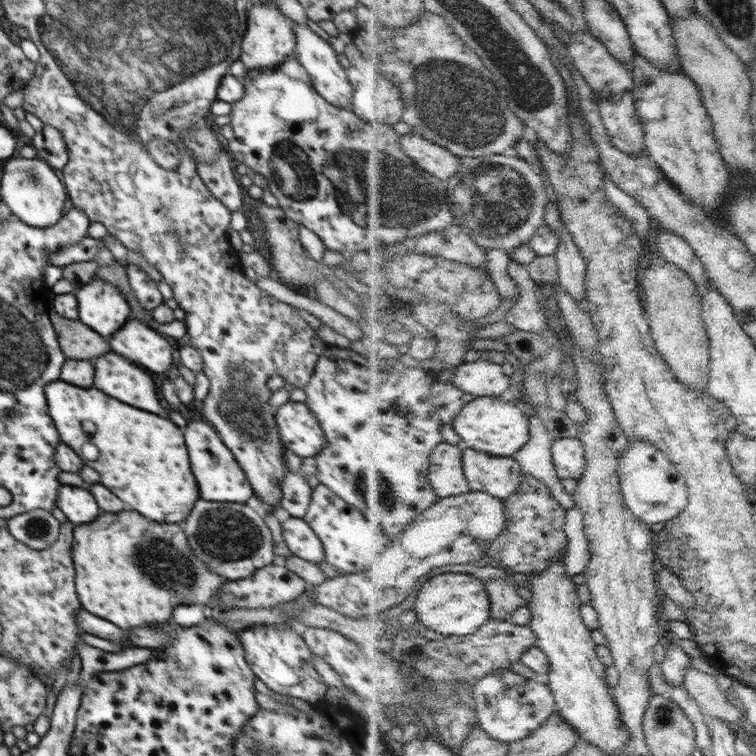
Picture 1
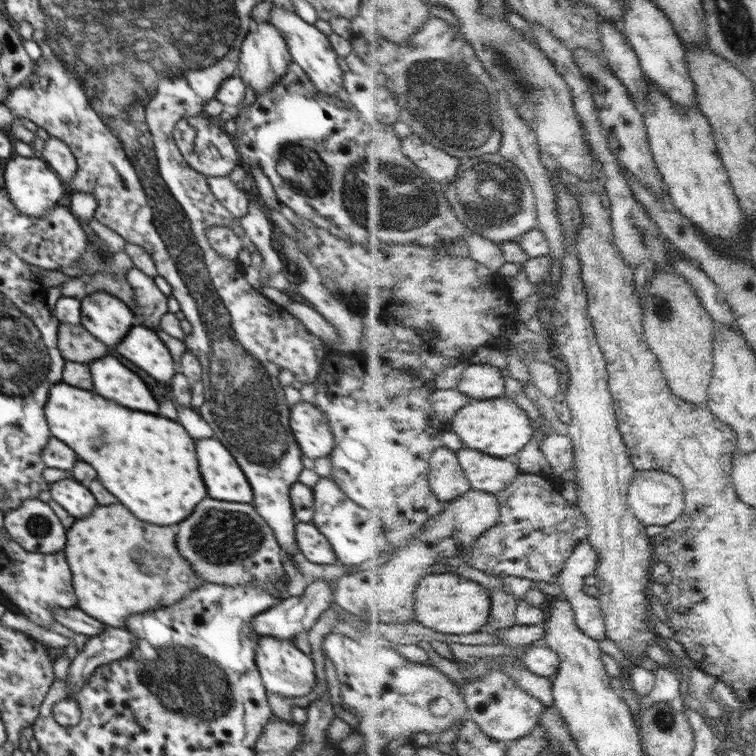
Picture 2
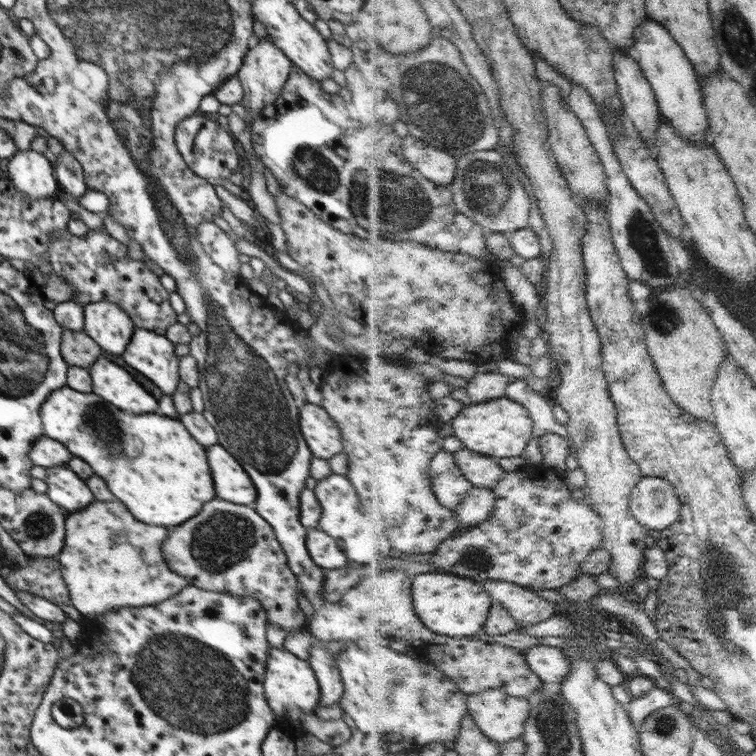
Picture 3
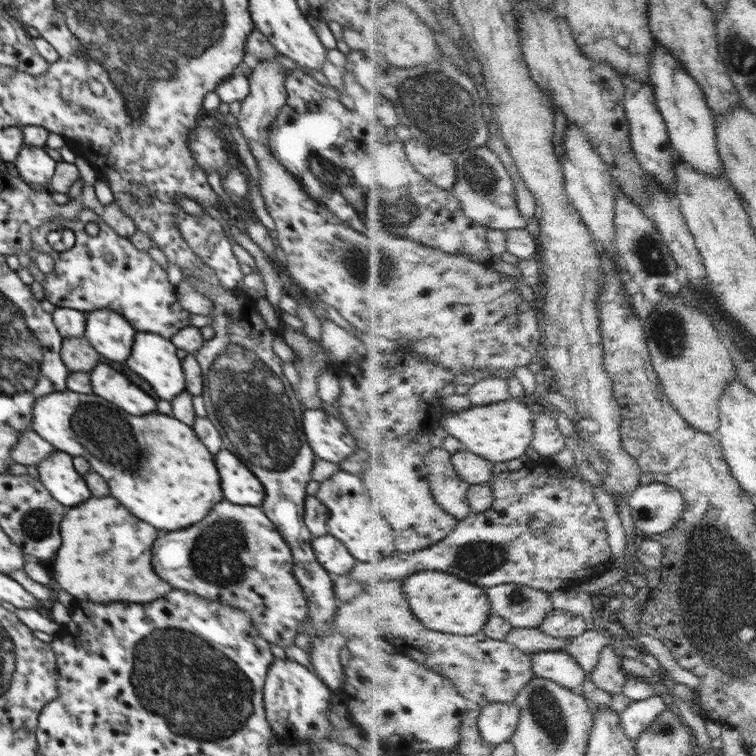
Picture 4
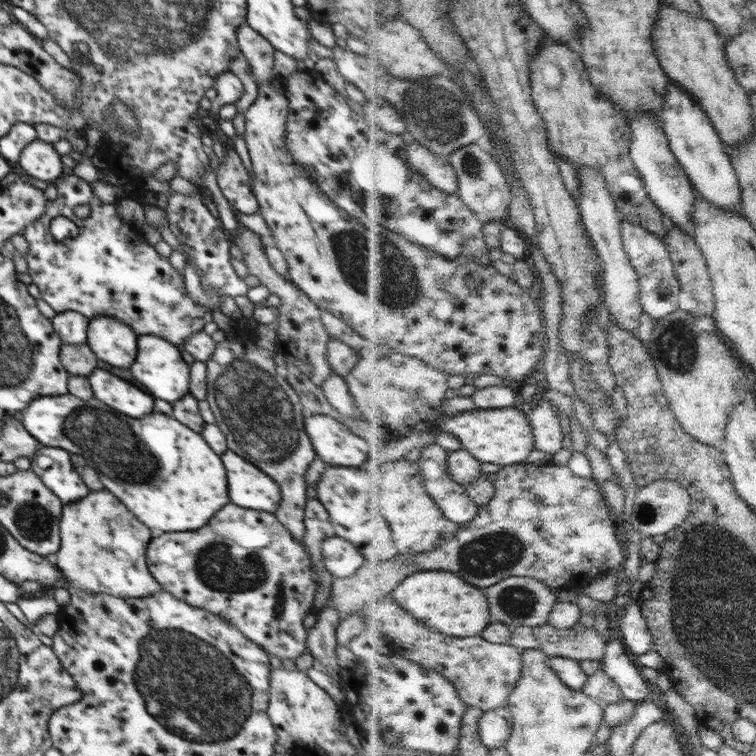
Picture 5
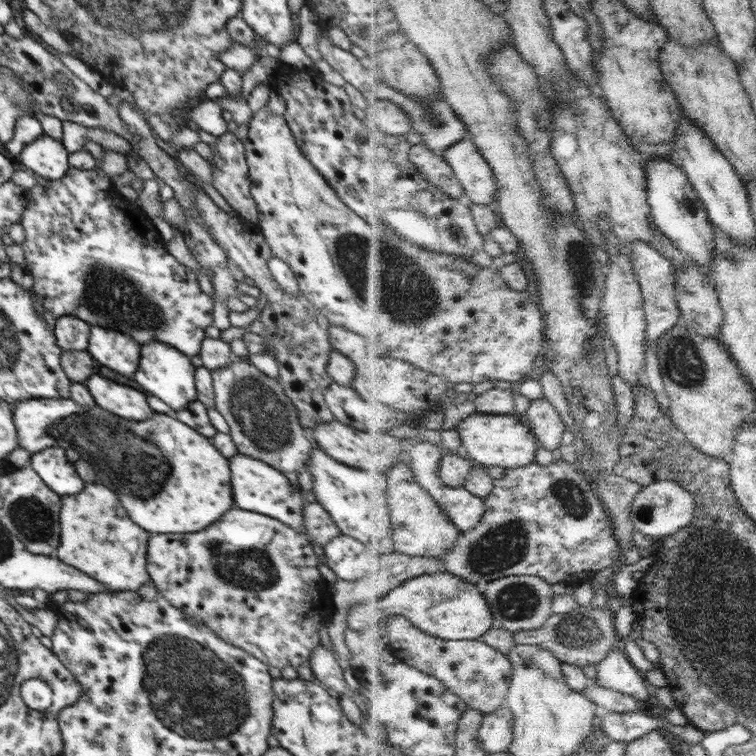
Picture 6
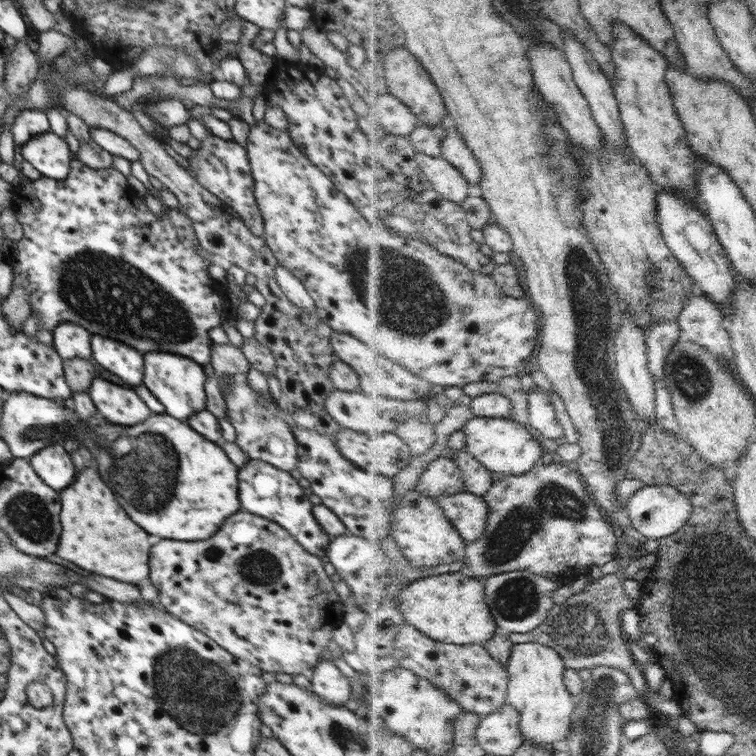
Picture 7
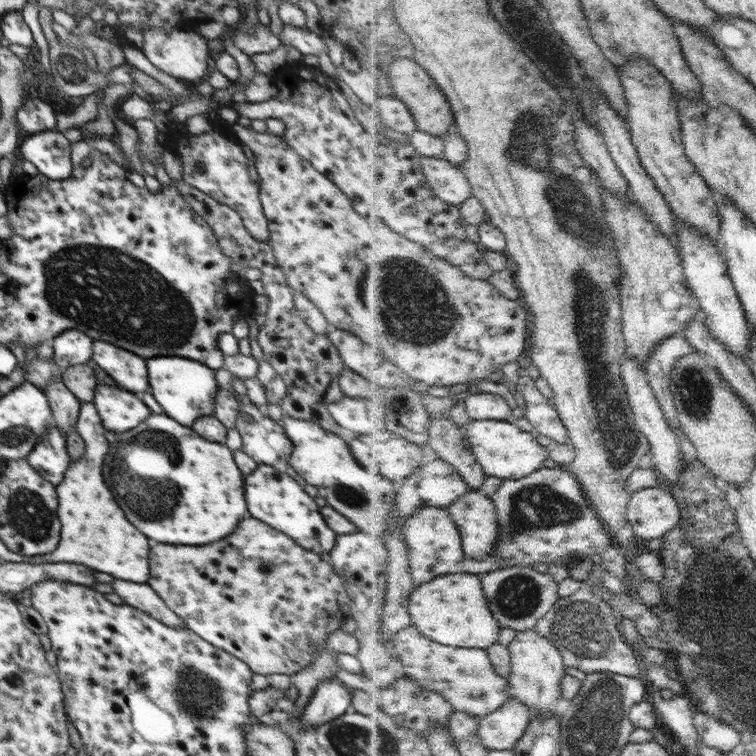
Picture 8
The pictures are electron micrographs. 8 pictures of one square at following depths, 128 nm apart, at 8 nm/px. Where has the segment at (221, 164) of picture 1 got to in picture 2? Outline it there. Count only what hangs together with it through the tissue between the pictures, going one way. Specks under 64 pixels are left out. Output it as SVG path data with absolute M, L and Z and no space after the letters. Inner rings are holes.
M228 174L222 177L208 176L206 180L214 197L232 213L232 216L240 218L248 214L251 189L241 191Z

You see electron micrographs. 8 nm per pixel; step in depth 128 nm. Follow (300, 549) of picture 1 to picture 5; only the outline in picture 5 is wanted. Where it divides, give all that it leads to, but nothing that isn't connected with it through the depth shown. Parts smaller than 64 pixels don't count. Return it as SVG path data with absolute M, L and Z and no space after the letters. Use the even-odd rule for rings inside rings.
M336 536L322 542L320 553L325 567L334 578L352 576L366 562L356 546Z

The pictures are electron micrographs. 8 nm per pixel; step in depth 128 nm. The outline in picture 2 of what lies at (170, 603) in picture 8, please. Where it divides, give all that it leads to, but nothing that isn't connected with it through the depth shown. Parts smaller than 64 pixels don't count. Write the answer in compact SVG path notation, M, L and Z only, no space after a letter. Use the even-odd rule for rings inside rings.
M204 498L196 510L178 524L176 548L186 558L196 576L212 584L236 586L249 584L272 589L277 579L285 574L282 561L285 553L268 523L252 504L218 502Z

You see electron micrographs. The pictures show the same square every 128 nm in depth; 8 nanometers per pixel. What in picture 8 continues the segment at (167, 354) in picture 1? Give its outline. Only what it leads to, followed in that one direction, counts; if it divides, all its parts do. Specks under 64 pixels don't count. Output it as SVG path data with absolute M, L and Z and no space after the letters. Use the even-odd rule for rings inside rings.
M178 356L148 358L148 378L156 402L162 406L164 414L191 427L200 417L211 416L215 411L216 393L219 391L214 371L201 362Z

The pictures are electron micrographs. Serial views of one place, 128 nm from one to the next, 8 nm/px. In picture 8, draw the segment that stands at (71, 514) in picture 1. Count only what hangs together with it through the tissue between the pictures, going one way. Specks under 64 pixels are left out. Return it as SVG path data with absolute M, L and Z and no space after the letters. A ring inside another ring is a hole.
M51 423L47 433L35 444L25 458L29 465L56 486L63 478L71 463L64 434L56 424Z

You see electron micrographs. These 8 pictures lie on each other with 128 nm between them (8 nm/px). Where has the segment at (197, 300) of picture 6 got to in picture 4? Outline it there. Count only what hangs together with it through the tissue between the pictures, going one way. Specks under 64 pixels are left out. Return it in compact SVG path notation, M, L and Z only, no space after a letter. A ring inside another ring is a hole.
M85 207L75 212L71 217L65 219L52 219L45 222L42 226L35 228L31 232L31 239L34 247L34 255L37 253L47 254L54 260L52 272L45 274L41 282L44 289L44 296L48 302L58 308L72 308L81 310L87 314L93 310L110 309L121 314L137 332L159 334L168 340L181 328L190 325L190 313L185 310L176 298L175 286L168 280L167 270L164 270L158 262L152 260L147 252L137 250L128 237L119 236L98 214L92 209ZM88 222L96 222L100 232L96 237L91 237L84 231L84 226ZM60 227L68 227L75 234L75 243L72 249L66 252L58 252L48 244L47 234ZM106 256L112 256L112 262L106 262Z

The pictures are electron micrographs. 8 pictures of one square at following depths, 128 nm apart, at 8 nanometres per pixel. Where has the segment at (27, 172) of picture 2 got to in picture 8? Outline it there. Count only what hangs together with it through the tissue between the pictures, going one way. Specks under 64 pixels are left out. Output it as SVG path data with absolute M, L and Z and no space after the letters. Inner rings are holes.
M53 130L26 136L20 141L19 147L24 159L36 166L51 181L72 178L71 143L63 133Z

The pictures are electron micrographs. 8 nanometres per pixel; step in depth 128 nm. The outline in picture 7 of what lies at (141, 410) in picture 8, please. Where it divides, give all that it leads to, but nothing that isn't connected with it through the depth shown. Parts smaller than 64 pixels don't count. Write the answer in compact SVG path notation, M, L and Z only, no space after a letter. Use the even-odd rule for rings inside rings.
M96 378L87 394L92 403L96 404L98 412L112 424L134 426L152 414L152 410L148 410L148 406L138 398L134 390L126 390L108 380Z

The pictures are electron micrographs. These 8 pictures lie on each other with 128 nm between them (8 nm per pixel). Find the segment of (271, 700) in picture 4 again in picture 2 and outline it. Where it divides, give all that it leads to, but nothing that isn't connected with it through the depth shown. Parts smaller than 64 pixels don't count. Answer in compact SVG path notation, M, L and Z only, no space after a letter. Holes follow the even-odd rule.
M258 636L256 657L254 662L262 677L265 690L284 696L284 698L296 698L306 696L316 688L317 679L314 674L314 662L307 654L296 648L293 640L279 640L274 637Z

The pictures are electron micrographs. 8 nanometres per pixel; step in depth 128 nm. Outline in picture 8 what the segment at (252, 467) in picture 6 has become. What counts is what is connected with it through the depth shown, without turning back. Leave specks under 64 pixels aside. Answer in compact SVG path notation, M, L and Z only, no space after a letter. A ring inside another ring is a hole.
M257 465L246 478L246 502L248 512L269 524L272 528L287 534L306 550L321 554L330 552L336 542L337 534L328 526L320 514L319 507L304 488L297 482L297 478L290 477L276 468L268 465Z

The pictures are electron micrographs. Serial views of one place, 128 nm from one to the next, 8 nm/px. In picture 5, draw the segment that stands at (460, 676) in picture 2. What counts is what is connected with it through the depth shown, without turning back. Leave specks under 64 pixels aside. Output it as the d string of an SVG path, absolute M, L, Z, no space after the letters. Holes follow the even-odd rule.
M510 706L485 711L480 721L481 734L486 747L498 749L508 747L515 732L515 716Z

